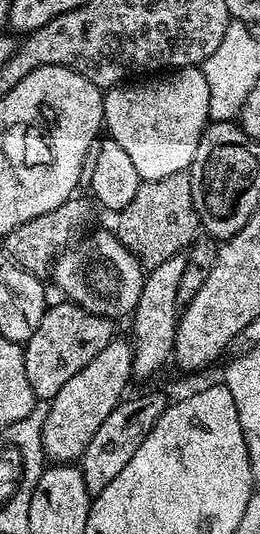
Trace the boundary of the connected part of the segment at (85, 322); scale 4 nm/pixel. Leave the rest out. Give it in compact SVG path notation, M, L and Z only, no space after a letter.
M61 300L61 305L49 304L42 315L42 323L38 323L38 331L23 342L24 362L26 363L26 379L39 400L51 402L58 391L69 379L74 379L106 343L114 336L113 322L102 315L94 315L82 307L73 305L71 301Z

